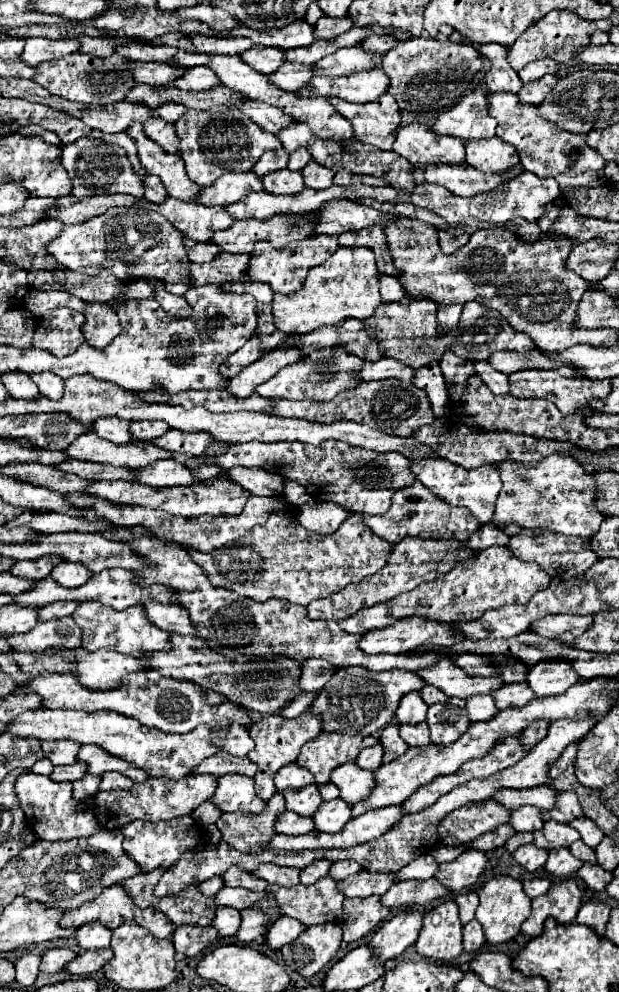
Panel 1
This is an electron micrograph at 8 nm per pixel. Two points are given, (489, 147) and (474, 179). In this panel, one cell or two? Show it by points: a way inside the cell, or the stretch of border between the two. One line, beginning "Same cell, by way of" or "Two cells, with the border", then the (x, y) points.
Two cells, with the border (465, 161), (483, 173), (505, 173), (519, 165)

